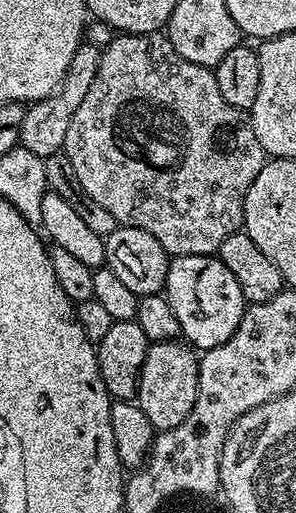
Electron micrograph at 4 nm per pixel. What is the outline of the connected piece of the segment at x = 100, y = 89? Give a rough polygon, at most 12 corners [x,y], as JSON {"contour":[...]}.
{"contour":[[168,34],[104,44],[64,153],[165,254],[217,255],[267,161]]}

